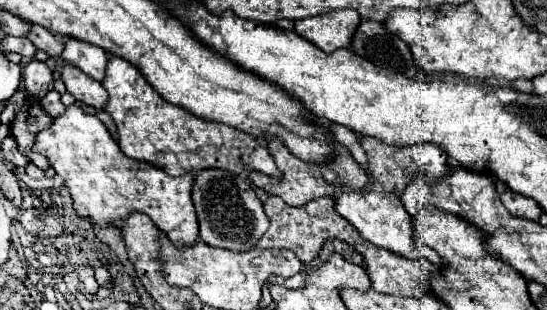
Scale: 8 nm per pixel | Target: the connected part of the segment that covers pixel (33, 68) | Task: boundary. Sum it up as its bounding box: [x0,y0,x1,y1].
[24,61,54,99]

